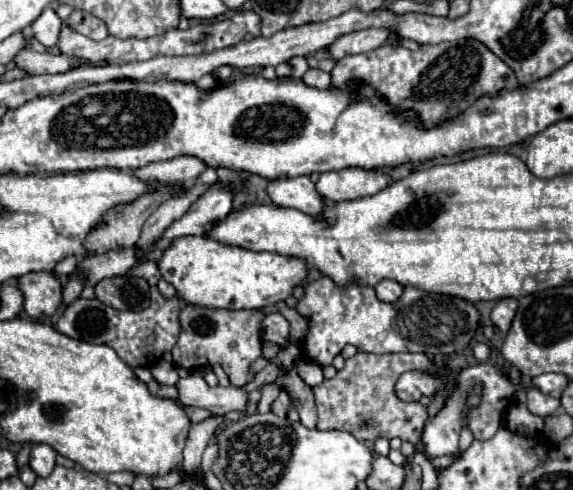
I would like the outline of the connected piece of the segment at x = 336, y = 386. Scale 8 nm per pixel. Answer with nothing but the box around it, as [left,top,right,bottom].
[312,353,454,473]

